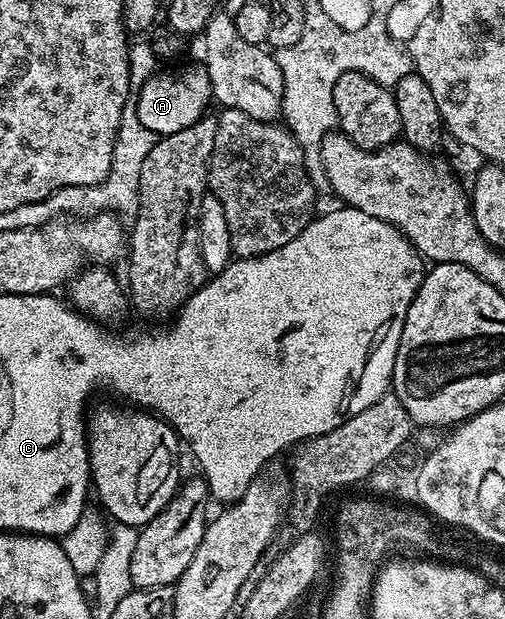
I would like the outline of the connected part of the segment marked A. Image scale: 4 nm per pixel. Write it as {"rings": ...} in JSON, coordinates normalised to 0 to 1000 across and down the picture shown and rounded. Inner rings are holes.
{"rings":[[[390,99],[362,108],[356,118],[317,115],[293,126],[269,157],[269,186],[289,207],[313,221],[345,216],[398,192],[410,181],[412,166],[420,163],[420,144],[402,100]]]}

